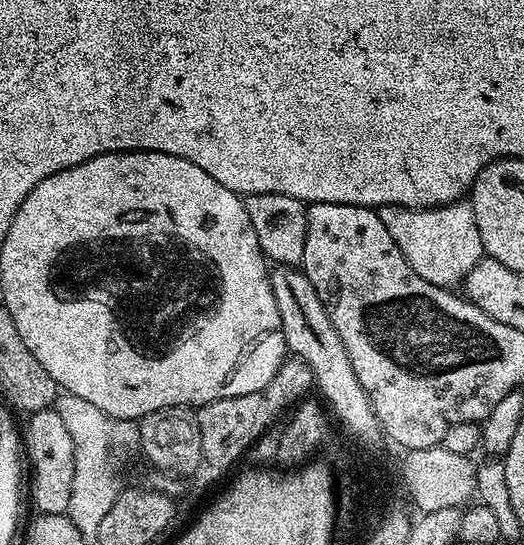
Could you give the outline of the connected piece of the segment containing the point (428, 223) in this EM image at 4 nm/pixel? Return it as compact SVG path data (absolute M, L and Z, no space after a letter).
M467 201L448 203L442 207L383 207L379 211L387 233L395 237L395 245L407 257L411 269L436 287L453 289L483 258L479 225L475 225L473 206Z

